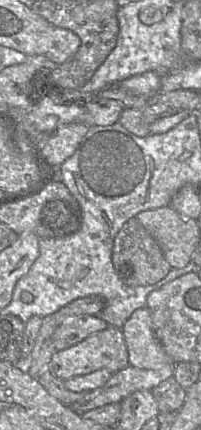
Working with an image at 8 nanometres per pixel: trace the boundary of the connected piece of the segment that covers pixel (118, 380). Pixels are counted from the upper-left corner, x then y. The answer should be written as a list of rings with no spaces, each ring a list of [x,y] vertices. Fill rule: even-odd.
[[[174,362],[159,369],[142,369],[128,365],[111,375],[101,387],[88,391],[85,396],[68,405],[76,413],[84,413],[106,404],[120,402],[138,390],[152,390],[161,382],[172,377]]]

